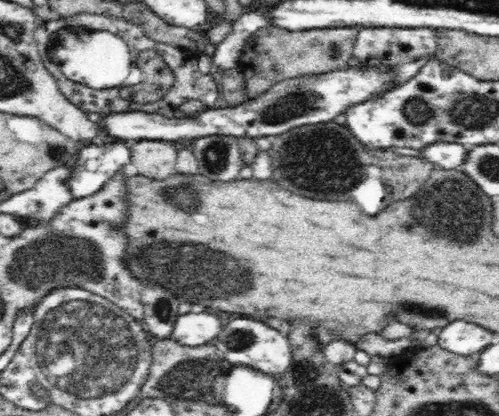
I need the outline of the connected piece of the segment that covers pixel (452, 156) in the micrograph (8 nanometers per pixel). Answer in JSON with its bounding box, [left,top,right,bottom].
[415,142,468,170]

